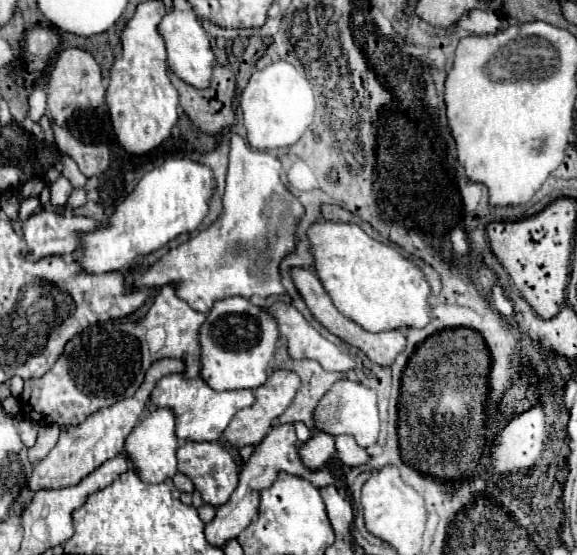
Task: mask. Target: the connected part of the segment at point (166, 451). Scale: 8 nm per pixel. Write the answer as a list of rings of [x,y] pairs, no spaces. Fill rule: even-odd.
[[[161,407],[155,409],[151,413],[147,413],[141,423],[133,429],[133,433],[127,437],[125,441],[125,453],[129,453],[129,457],[133,457],[133,467],[137,469],[137,473],[141,473],[143,481],[149,483],[161,483],[165,479],[171,479],[177,473],[177,435],[175,435],[175,425],[177,425],[177,417],[173,413],[173,409]]]

